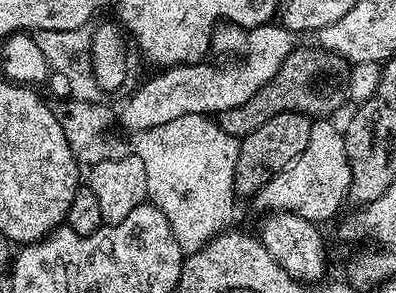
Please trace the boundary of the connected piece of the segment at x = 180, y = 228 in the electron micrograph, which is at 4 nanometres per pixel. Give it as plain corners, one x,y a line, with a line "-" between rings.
63,97
59,101
51,101
49,106
55,120
63,129
67,145
78,166
92,167
108,160
129,156
142,160
143,167
146,168
148,200
167,216
182,254
194,253
218,233
232,226
230,223
235,217
235,203
237,203
233,192
234,173
235,163
238,162
240,140
223,131
214,118
206,114
183,115
170,123
160,124
159,127
149,128
147,131
123,139
117,135
104,135
103,132
93,128
94,102

